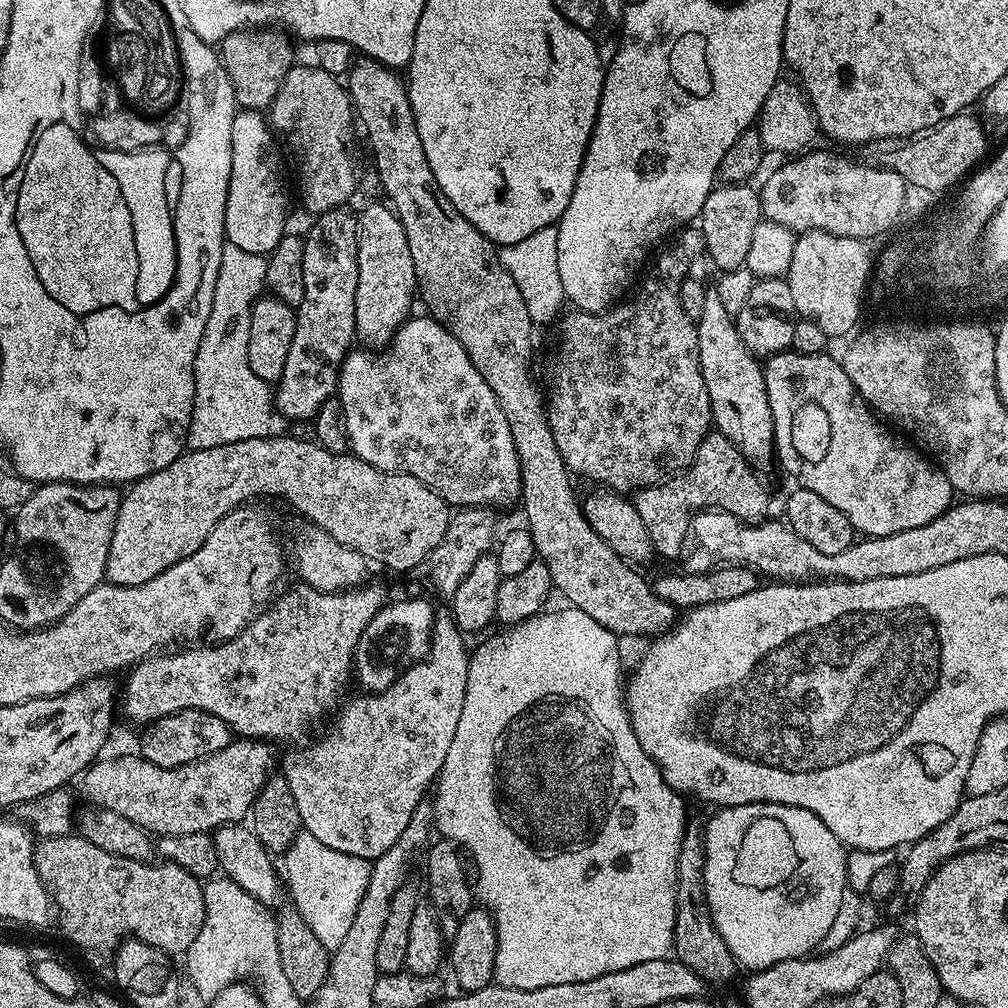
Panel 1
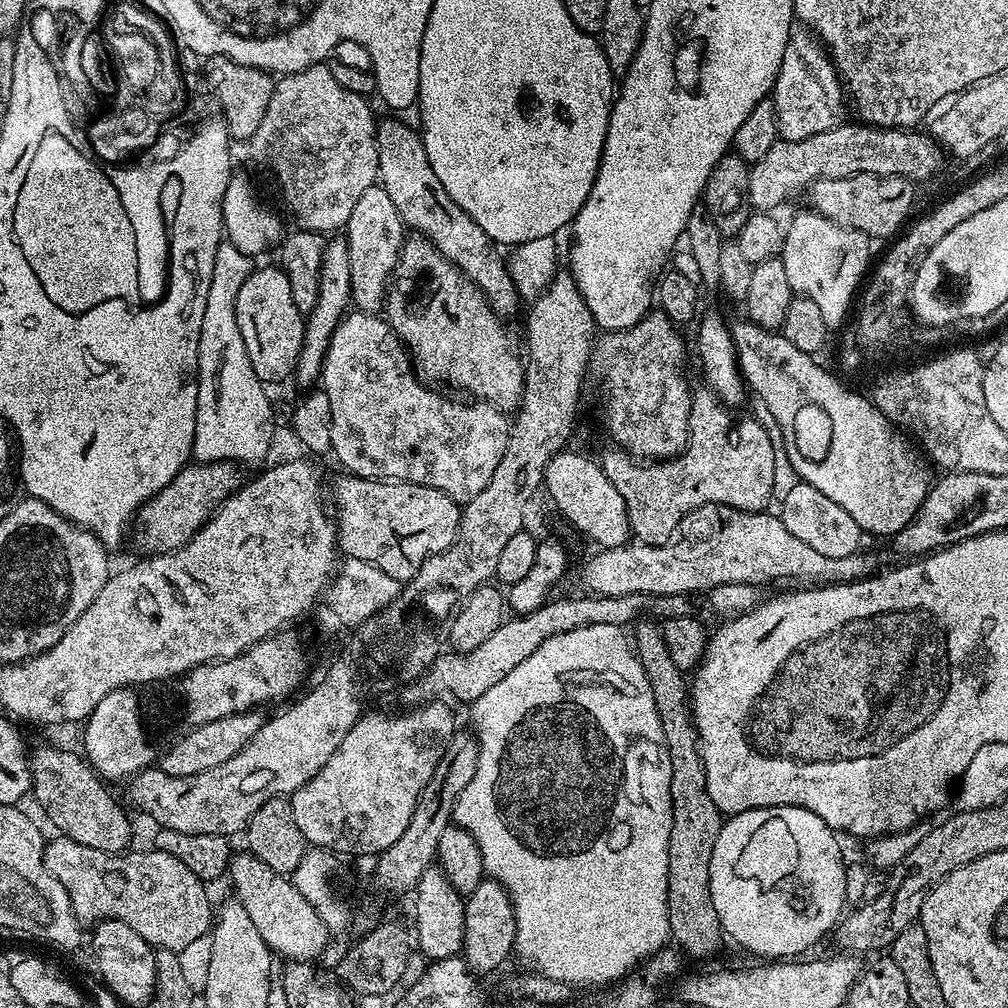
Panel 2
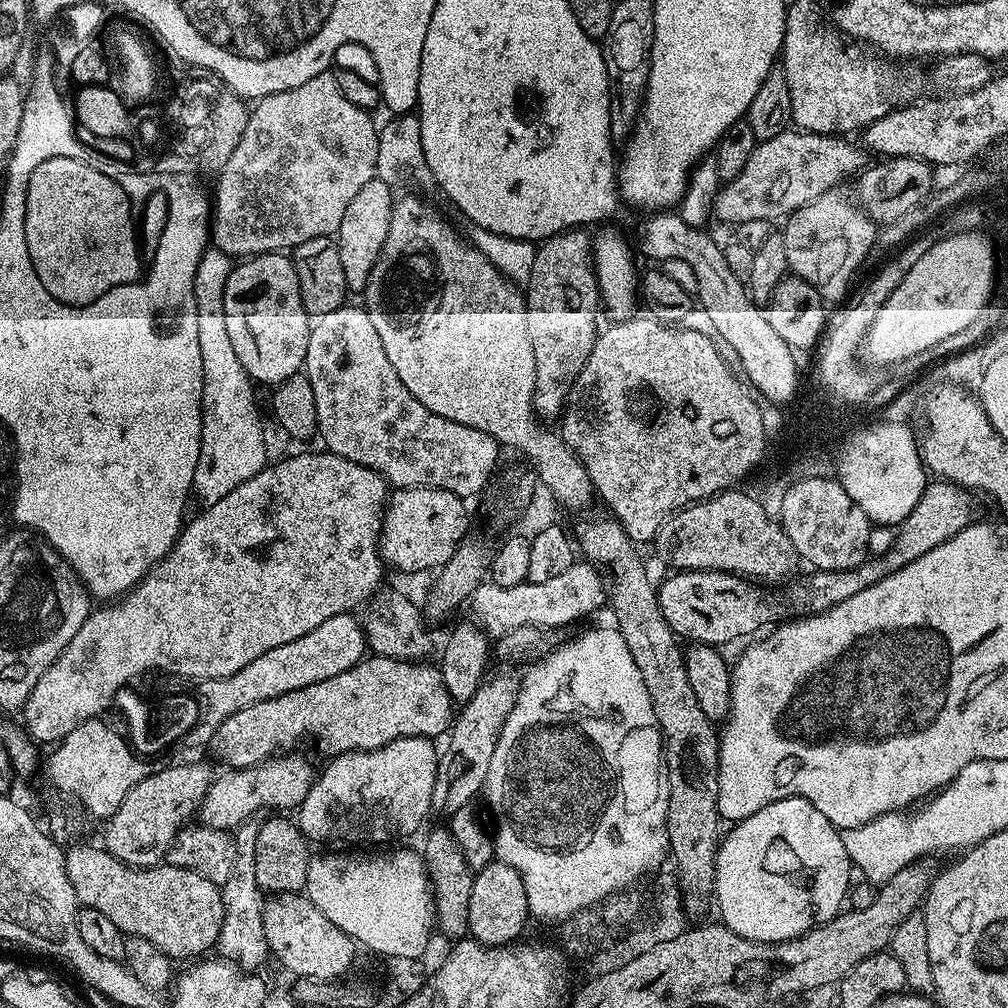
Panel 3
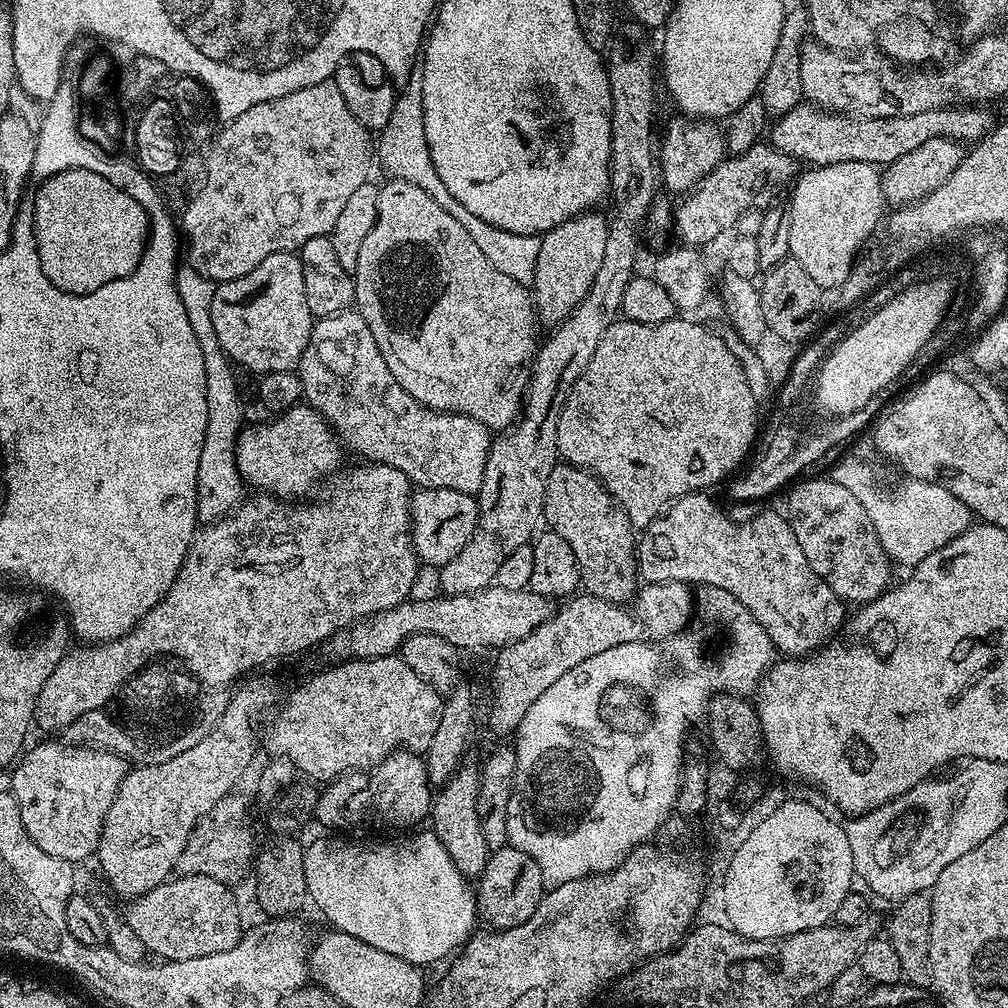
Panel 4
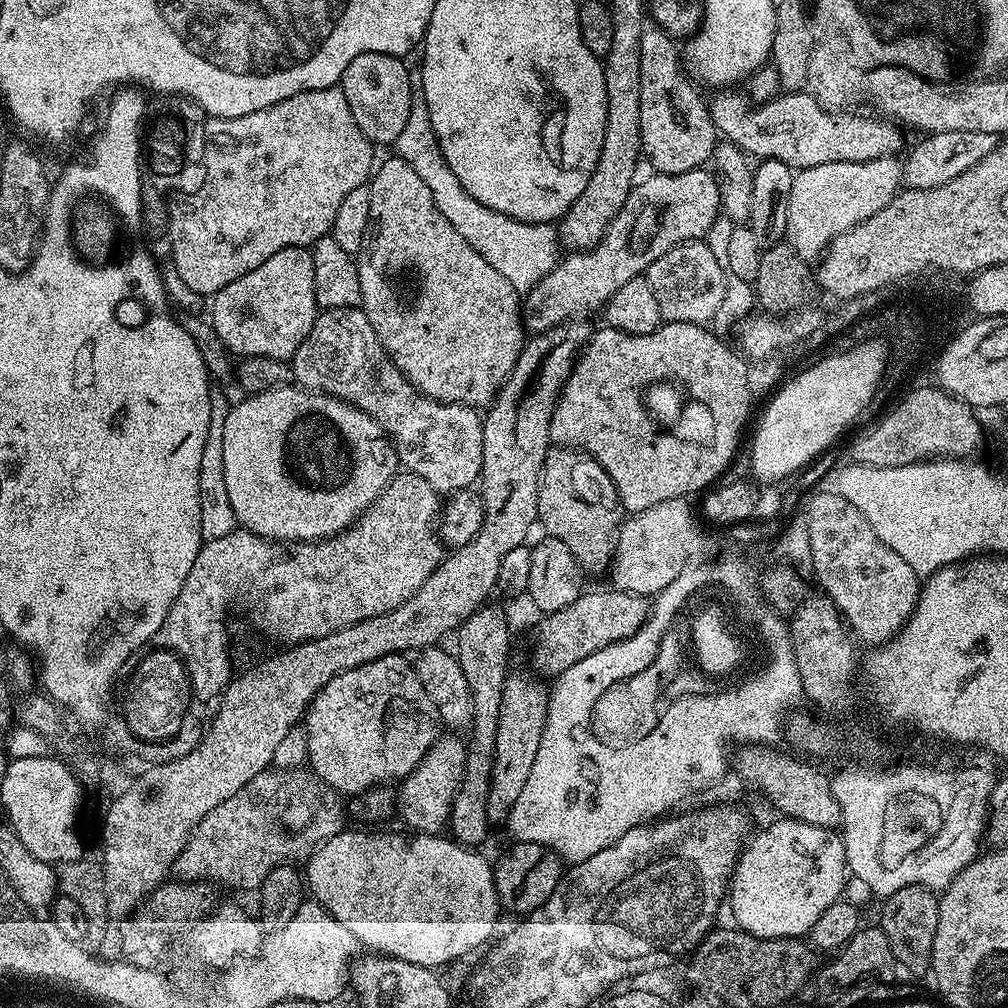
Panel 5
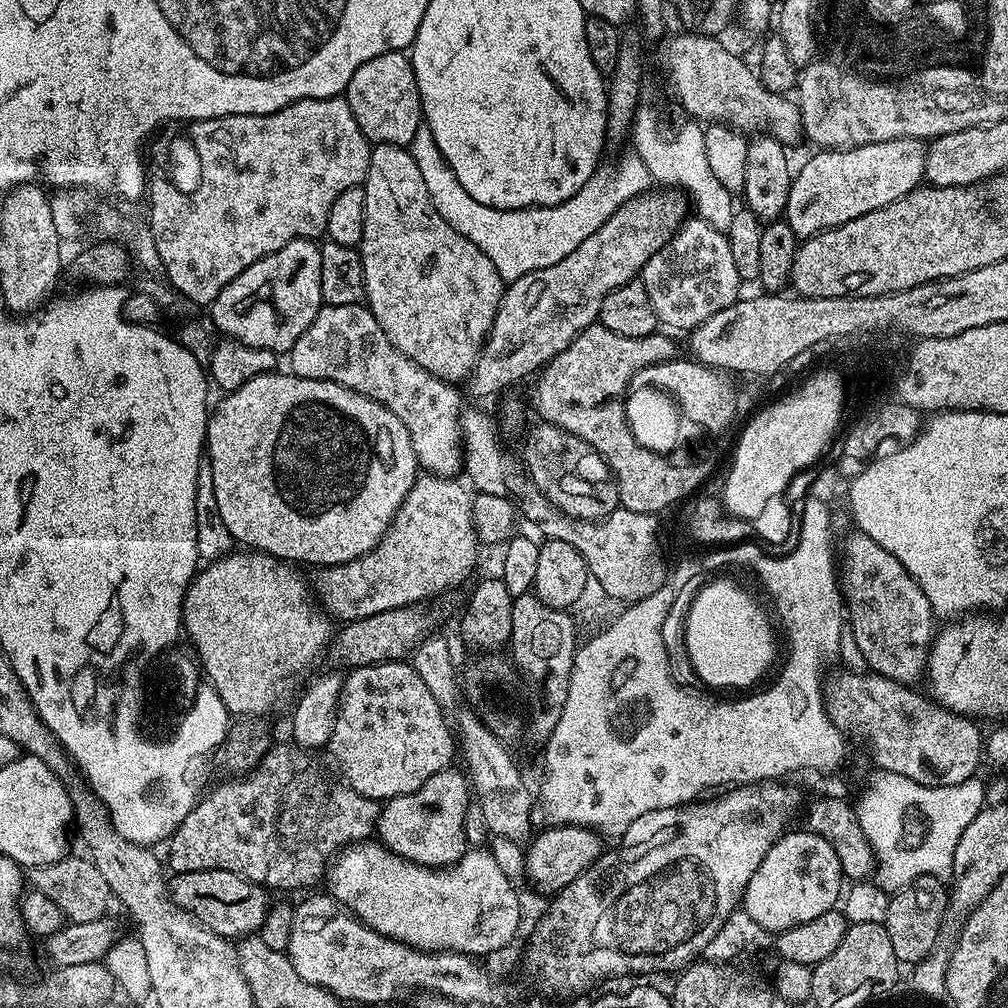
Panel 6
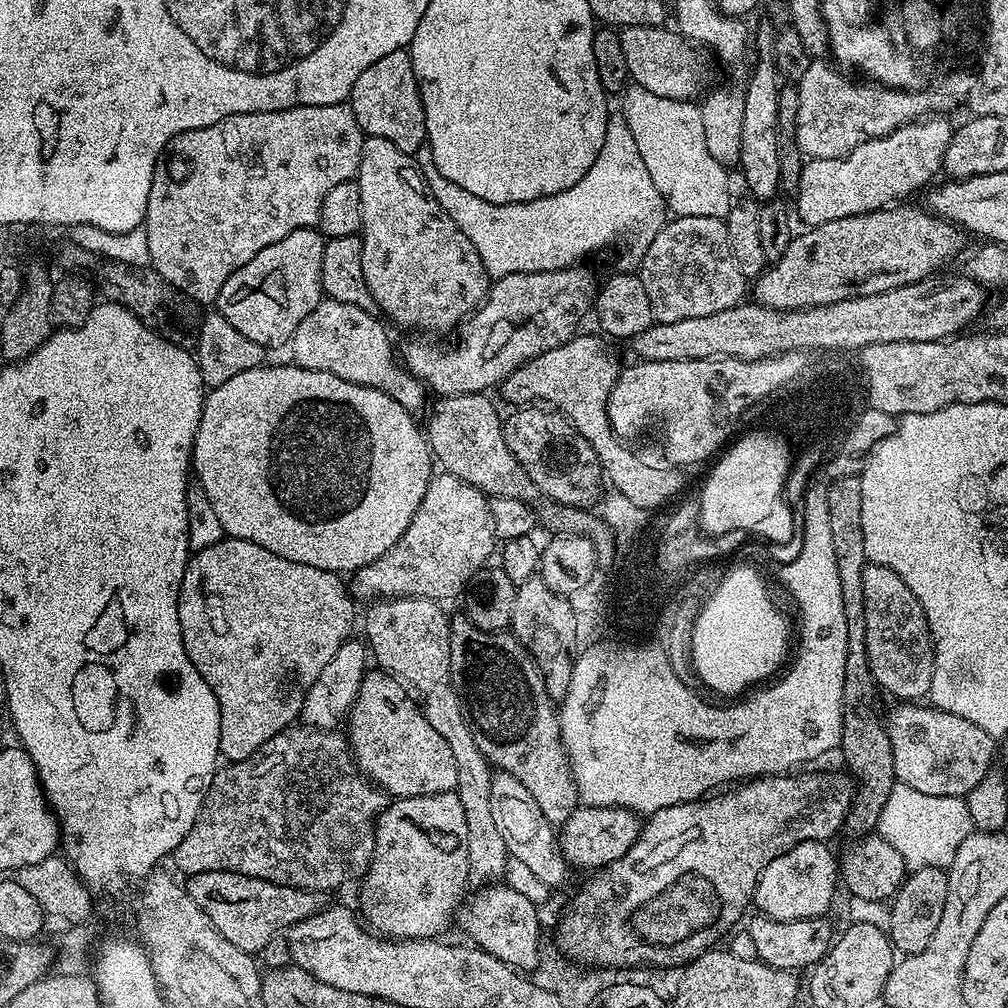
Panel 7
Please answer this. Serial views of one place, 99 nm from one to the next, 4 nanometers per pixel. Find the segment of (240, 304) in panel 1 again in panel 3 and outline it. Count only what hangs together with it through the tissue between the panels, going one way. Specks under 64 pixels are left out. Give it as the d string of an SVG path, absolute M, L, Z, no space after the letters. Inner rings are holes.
M212 246L202 254L202 258L198 262L196 277L194 278L194 298L198 302L198 347L202 349L202 374L204 375L204 385L202 386L202 438L200 439L200 457L198 458L198 466L194 470L192 491L195 499L200 499L202 502L201 505L204 506L218 502L222 498L226 498L226 494L230 494L230 490L234 490L234 486L242 486L242 482L254 478L254 474L261 472L270 460L270 457L268 457L268 448L264 445L264 424L260 421L259 410L256 409L255 390L257 391L257 389L254 387L254 381L246 374L242 362L238 362L238 354L234 354L234 345L230 342L230 334L226 331L224 295L226 294L226 280L230 278L233 267L233 257L226 255L225 252L218 251L215 246Z

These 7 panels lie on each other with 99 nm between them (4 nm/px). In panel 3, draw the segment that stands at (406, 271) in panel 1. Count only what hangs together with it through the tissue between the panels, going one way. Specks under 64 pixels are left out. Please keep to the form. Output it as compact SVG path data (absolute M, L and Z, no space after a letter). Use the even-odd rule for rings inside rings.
M371 180L358 190L358 194L346 206L346 215L342 217L342 226L335 234L338 246L338 258L342 258L342 274L346 274L346 286L349 293L363 293L368 284L370 270L374 270L374 262L378 262L378 254L386 242L386 234L390 234L390 214L394 203L393 185L381 180Z

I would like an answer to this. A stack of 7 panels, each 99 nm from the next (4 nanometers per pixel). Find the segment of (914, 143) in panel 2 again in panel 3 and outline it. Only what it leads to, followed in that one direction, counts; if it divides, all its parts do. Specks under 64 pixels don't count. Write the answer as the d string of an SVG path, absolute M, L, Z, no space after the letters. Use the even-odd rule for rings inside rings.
M789 130L759 141L746 166L742 166L742 174L727 181L716 195L715 219L733 226L759 220L783 221L802 205L843 185L843 180L851 181L869 167L870 156L859 143L851 144L848 140L851 139L840 134L819 136L813 132Z

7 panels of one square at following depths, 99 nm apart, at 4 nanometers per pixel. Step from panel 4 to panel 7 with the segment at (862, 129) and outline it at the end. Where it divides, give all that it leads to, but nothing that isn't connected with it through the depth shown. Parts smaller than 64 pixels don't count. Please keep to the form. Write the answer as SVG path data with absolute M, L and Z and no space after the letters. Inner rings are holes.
M642 24L621 27L619 33L622 51L626 57L626 70L632 84L650 90L650 94L658 94L658 98L692 100L709 87L709 57L693 41L681 36L679 31L669 28Z

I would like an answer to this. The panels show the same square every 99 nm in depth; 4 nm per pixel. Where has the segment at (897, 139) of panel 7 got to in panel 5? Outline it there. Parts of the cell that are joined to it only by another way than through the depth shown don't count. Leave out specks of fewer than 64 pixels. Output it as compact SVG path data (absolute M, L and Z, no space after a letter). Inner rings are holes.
M880 156L870 162L826 162L822 166L801 168L793 175L790 186L786 206L786 242L802 259L819 261L834 237L870 218L870 214L878 214L878 210L889 204L901 188L902 164L896 156Z

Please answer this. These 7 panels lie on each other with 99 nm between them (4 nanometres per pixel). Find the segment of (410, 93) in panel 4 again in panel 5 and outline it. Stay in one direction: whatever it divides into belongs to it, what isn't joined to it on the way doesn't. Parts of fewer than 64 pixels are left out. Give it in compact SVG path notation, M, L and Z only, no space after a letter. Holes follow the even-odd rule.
M409 67L408 73L412 83L410 118L406 118L406 126L402 130L402 134L398 134L394 145L395 155L399 159L405 160L410 166L410 170L414 170L418 173L418 178L422 178L422 182L426 182L431 196L434 197L434 206L438 206L442 218L446 218L446 222L450 222L450 226L454 226L454 230L458 230L458 234L462 234L462 238L466 238L466 242L470 242L470 246L474 246L474 250L478 250L478 254L482 254L482 258L486 258L486 262L490 262L490 266L494 266L494 270L498 270L498 274L502 274L502 278L506 278L506 282L510 282L510 286L514 286L516 292L528 293L542 278L546 278L546 274L550 274L550 270L556 268L561 259L562 245L557 229L552 224L527 224L510 218L506 214L498 214L494 210L490 210L490 206L482 206L482 202L478 202L478 198L470 198L470 194L466 194L462 182L458 182L458 178L454 178L454 170L450 170L440 149L438 138L434 134L434 126L430 122L430 110L426 106L426 98L422 90L422 74L419 67Z

